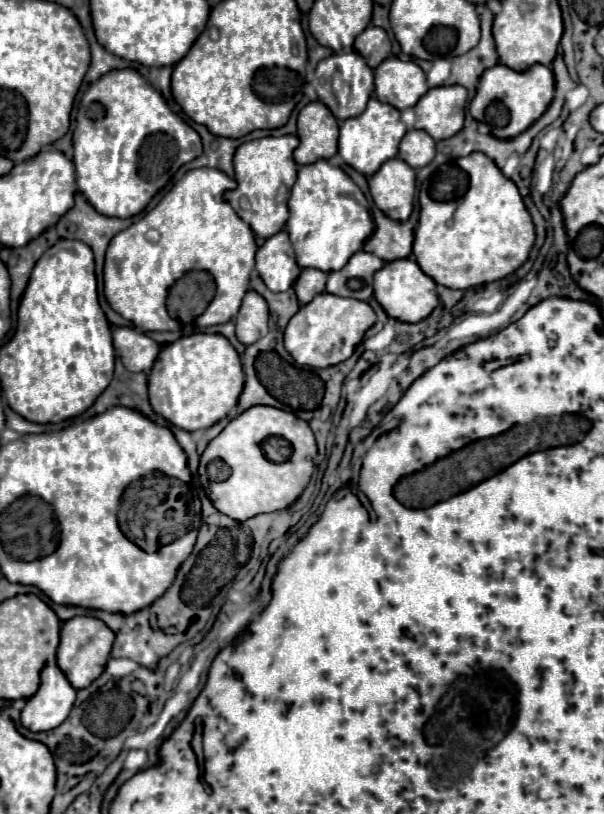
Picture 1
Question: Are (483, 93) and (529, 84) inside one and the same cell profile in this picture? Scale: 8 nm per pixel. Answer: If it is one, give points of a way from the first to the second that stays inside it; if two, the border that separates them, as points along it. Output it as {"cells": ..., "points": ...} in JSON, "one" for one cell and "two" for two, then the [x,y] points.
{"cells":"one","points":[[511,88]]}

